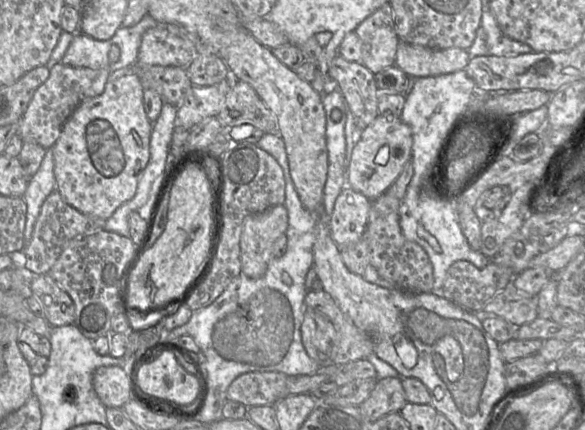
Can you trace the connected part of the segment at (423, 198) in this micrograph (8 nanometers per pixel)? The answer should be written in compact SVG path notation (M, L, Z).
M464 69L448 74L415 78L400 116L412 130L411 162L414 173L405 196L400 200L399 226L403 236L420 245L428 255L434 279L431 293L440 297L443 297L446 272L454 262L465 260L478 269L489 263L485 255L470 247L463 235L458 222L456 201L449 200L435 184L435 171L442 143L456 130L458 116L467 110L475 90L475 82Z

